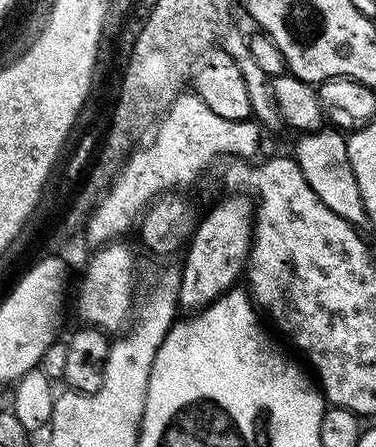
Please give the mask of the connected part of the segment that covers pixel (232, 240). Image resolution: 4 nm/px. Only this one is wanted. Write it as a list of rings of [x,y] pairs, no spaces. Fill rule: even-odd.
[[[238,191],[232,192],[231,197],[223,197],[203,218],[198,218],[193,232],[189,237],[189,244],[186,246],[187,258],[181,264],[179,275],[179,304],[178,308],[183,311],[198,311],[227,293],[236,284],[235,281],[244,276],[247,267],[247,257],[251,254],[251,234],[255,220],[255,201],[248,194]]]

